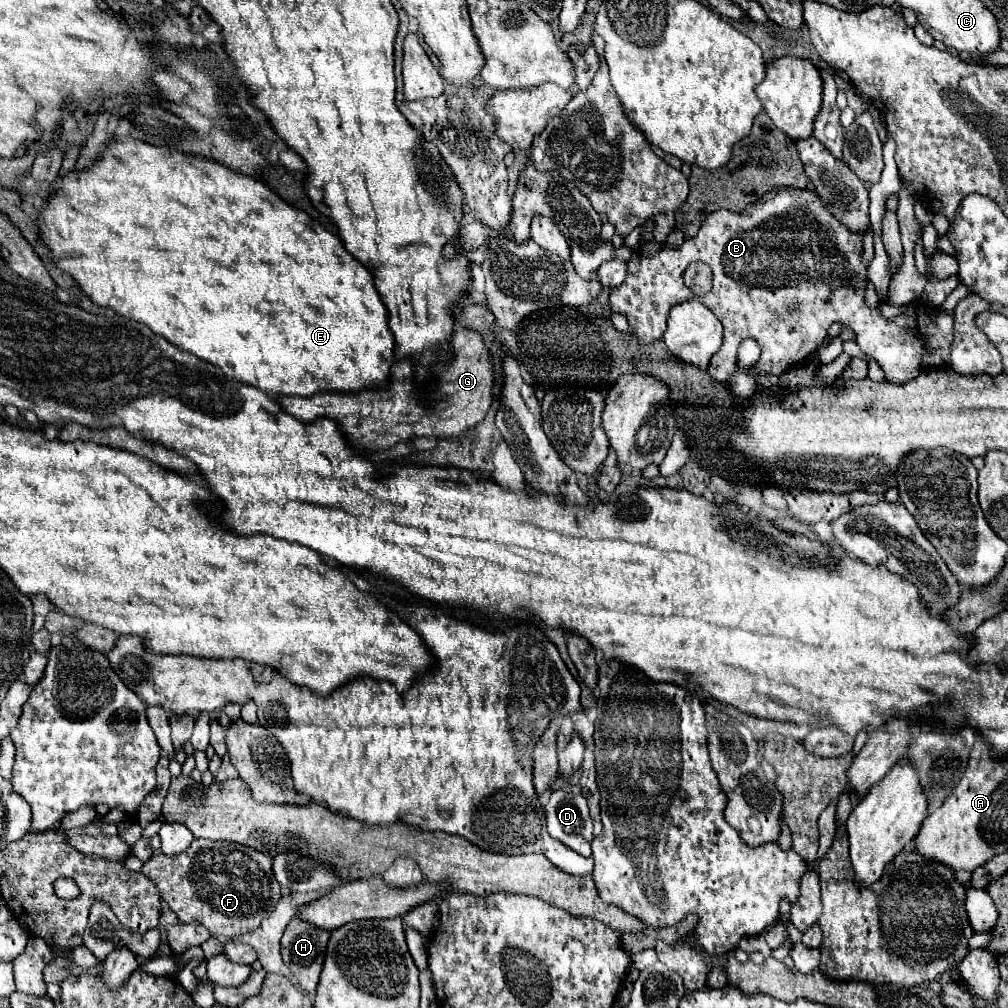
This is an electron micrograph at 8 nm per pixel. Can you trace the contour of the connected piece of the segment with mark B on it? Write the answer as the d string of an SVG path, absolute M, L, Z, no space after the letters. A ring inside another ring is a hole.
M782 187L766 193L758 201L746 205L744 211L728 211L718 209L710 213L700 227L696 237L684 239L680 247L662 247L652 257L632 253L628 259L628 273L620 289L610 293L610 313L622 313L628 319L632 335L642 343L650 345L664 335L666 329L666 315L672 305L688 299L702 301L722 323L724 339L716 355L708 363L708 373L716 381L728 381L732 373L738 369L738 345L742 339L750 337L756 339L760 345L760 359L748 369L750 375L754 373L768 373L768 375L782 375L792 365L804 363L810 355L818 350L828 335L828 329L836 321L844 323L856 333L858 345L864 353L874 357L878 365L884 369L886 379L892 383L906 383L908 379L916 377L926 367L940 367L950 363L950 343L952 343L952 315L940 313L936 315L934 323L930 315L908 307L908 315L896 319L884 319L876 309L866 307L864 303L864 289L866 289L866 265L860 261L862 251L862 235L844 229L828 209L820 205L820 197L816 191L794 191L792 187ZM702 261L710 265L714 273L714 285L706 295L690 295L690 289L684 285L684 271L690 263ZM784 305L800 305L800 313L796 317L788 317L784 313Z

